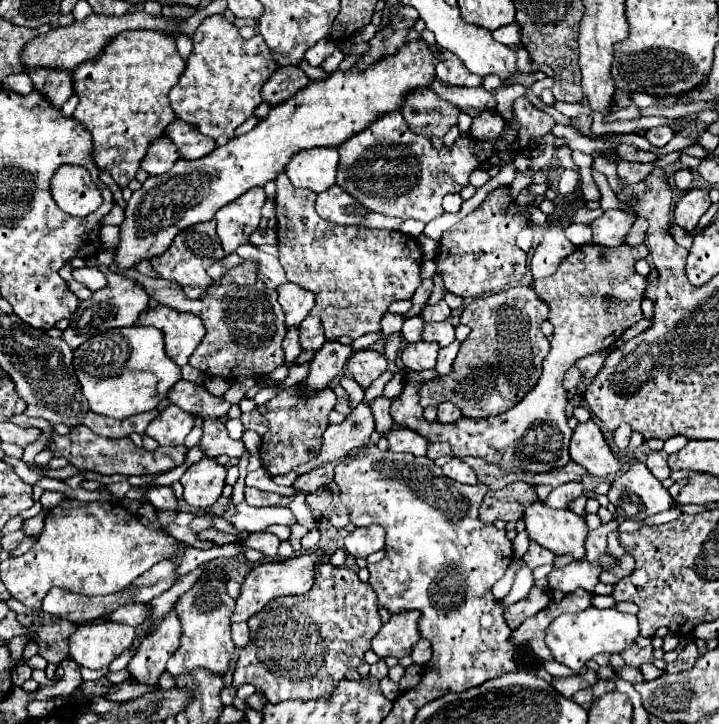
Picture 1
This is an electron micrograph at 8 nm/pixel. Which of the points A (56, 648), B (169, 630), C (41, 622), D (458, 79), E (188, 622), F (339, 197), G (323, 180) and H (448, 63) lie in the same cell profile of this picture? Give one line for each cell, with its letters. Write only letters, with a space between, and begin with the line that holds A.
A C
B
D H
E
F
G

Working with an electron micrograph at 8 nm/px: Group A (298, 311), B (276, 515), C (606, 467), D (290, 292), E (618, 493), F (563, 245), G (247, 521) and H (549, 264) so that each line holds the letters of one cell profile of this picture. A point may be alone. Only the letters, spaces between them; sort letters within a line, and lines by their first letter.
A D
B G
C
E
F H

